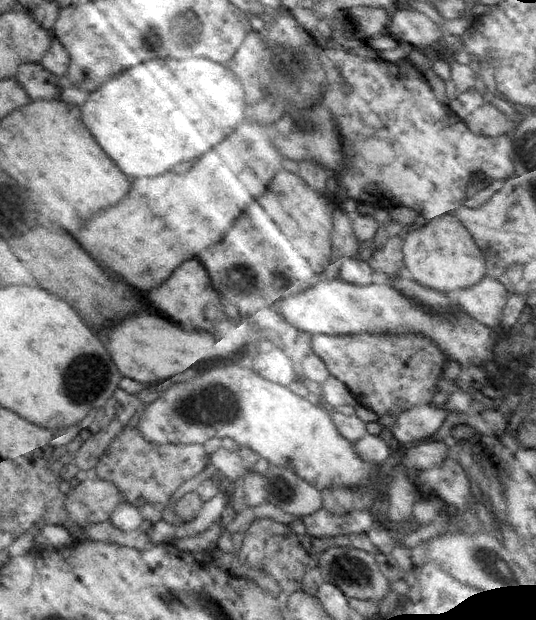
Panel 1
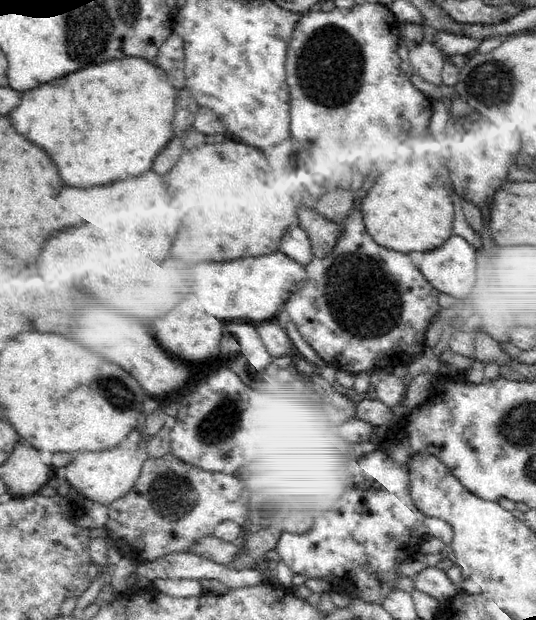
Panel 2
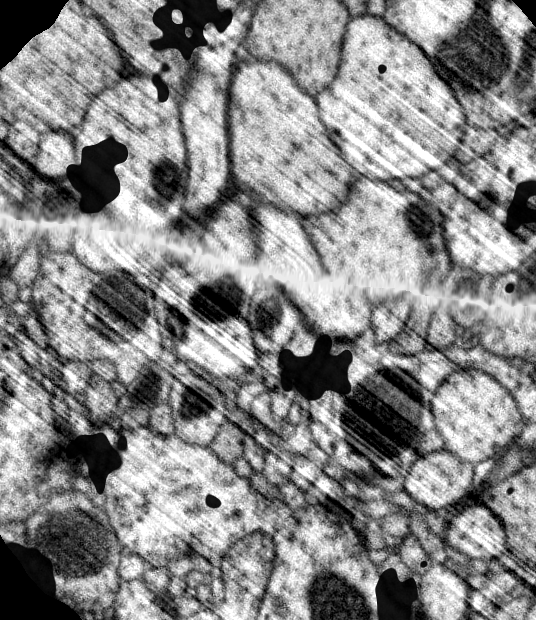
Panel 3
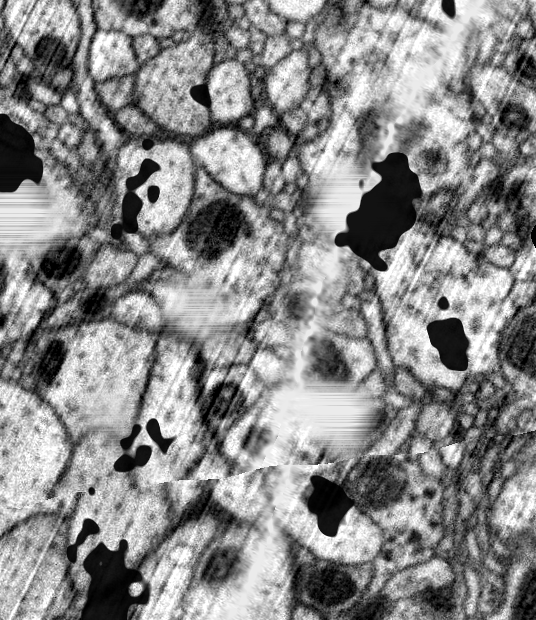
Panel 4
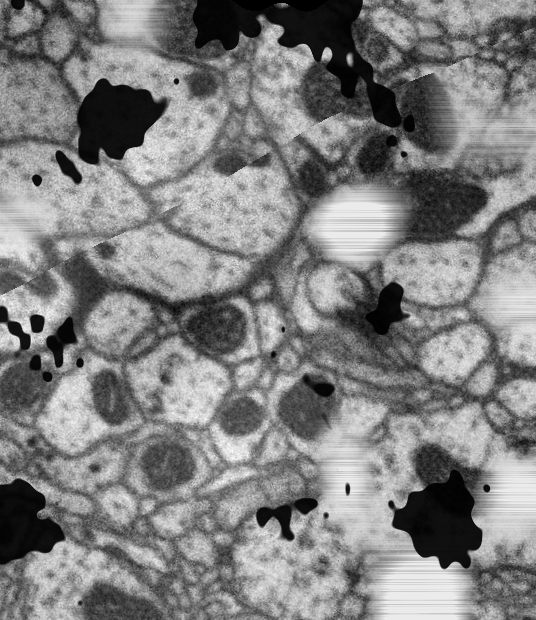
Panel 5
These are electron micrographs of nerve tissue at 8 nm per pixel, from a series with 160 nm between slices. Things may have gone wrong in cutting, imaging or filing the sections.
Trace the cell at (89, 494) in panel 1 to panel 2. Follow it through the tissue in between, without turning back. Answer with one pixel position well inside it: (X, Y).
(210, 547)

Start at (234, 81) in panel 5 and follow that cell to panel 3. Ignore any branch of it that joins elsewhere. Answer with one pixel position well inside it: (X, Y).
(475, 142)

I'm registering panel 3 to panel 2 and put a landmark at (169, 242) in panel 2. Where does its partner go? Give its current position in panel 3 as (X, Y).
(313, 221)

